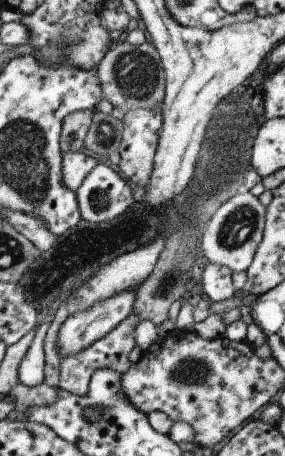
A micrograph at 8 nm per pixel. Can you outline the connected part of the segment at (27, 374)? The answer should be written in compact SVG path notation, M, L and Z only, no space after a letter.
M49 314L43 323L37 327L33 341L28 345L23 359L17 367L17 381L25 387L35 387L43 383L43 337L53 317Z

